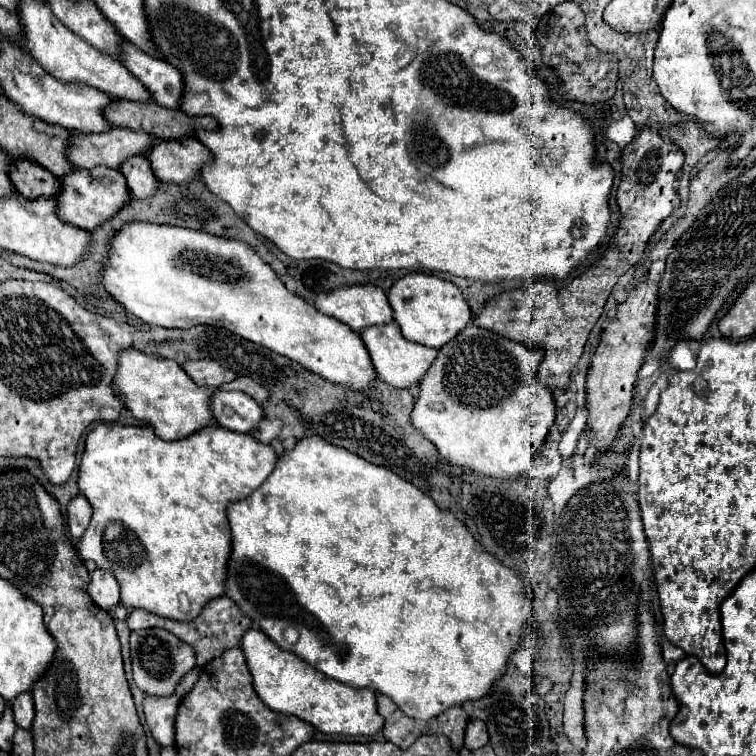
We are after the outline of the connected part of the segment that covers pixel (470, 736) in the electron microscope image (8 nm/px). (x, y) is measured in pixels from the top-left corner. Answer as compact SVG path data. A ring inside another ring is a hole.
M471 719L471 721L467 723L465 747L467 747L469 751L475 751L475 749L481 749L487 741L489 741L489 735L487 735L485 723L481 723L481 719Z

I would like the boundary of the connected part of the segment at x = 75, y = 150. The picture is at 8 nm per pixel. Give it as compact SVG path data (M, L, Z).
M111 127L103 135L81 135L73 131L69 139L69 161L83 169L97 165L119 169L125 157L145 155L151 143L153 139L145 131L129 131L123 127Z

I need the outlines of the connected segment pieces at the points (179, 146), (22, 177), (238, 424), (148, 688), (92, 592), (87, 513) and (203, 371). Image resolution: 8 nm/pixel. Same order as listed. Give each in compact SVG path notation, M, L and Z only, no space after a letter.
M157 139L145 155L151 163L151 171L161 181L189 183L197 177L203 163L211 161L209 149L193 139Z
M11 159L13 171L9 177L13 179L15 189L25 197L55 197L61 189L61 183L55 175L49 175L45 167L37 167L33 159Z
M217 389L211 397L211 409L215 421L237 433L253 433L261 419L265 417L263 407L249 395L241 391L221 391Z
M143 629L143 631L131 633L131 663L133 663L135 685L145 695L165 697L165 695L173 695L181 677L195 667L195 655L193 655L193 649L189 645L181 643L181 639L177 639L169 631Z
M95 569L91 573L91 583L87 587L87 593L91 601L101 607L101 609L111 609L119 603L119 583L117 579L105 571L105 569Z
M77 495L69 501L67 513L69 513L69 535L77 541L77 539L81 539L81 535L85 533L89 521L91 521L93 507L89 505L87 499L83 499L83 495Z
M215 359L185 361L181 367L201 387L213 387L213 389L217 389L221 383L227 383L227 381L235 379L235 373L231 369L225 369Z

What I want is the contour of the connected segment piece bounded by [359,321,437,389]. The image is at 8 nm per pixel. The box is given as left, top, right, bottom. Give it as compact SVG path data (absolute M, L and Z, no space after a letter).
M395 321L383 325L383 327L367 327L359 335L361 335L361 341L365 343L365 347L371 355L371 363L373 363L377 377L387 381L393 387L399 387L399 389L407 389L407 387L415 385L427 373L433 359L437 357L437 349L405 341L401 331L399 331L399 325Z

